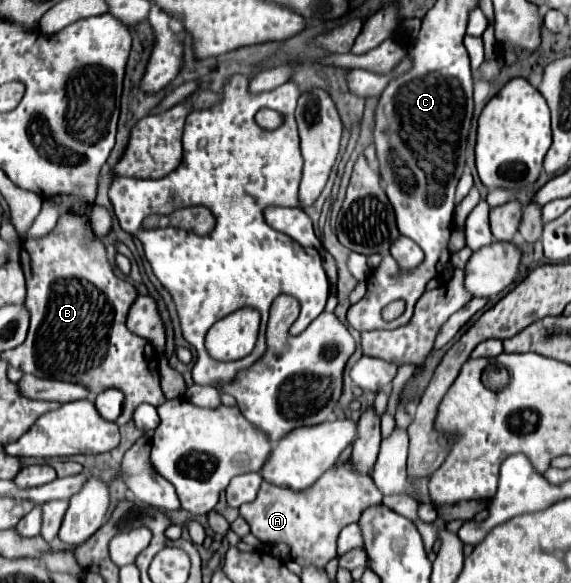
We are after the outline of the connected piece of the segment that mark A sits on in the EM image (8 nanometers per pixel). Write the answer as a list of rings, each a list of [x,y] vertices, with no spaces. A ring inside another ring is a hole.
[[[349,463],[335,465],[317,481],[311,489],[293,491],[285,487],[275,487],[263,481],[257,499],[239,507],[241,517],[249,523],[251,533],[265,545],[287,543],[291,547],[291,557],[299,565],[325,567],[337,555],[337,535],[349,525],[357,523],[367,507],[381,503],[381,493],[373,485],[371,477],[357,477]]]

